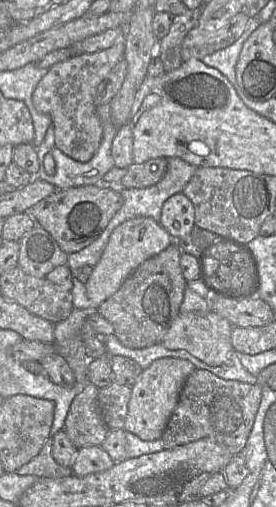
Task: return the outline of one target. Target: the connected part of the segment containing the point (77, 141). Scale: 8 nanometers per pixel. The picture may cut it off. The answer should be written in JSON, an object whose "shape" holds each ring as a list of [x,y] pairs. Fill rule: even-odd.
{"shape":[[[125,36],[108,49],[73,55],[50,67],[33,92],[34,107],[52,119],[55,147],[78,162],[91,160],[100,146],[103,126],[97,115],[95,95],[99,84],[124,55]]]}

